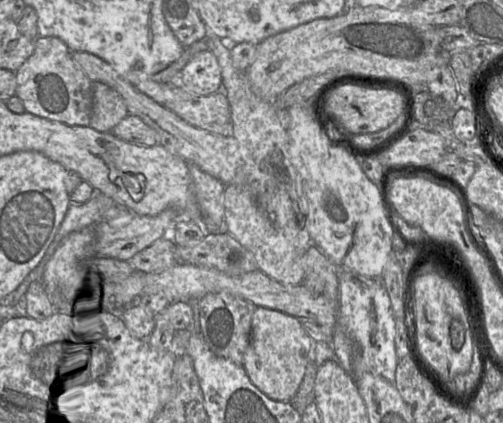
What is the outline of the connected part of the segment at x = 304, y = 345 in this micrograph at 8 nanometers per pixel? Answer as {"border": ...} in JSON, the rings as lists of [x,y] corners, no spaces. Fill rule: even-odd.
{"border":[[[257,307],[252,316],[250,343],[241,365],[262,393],[275,401],[290,402],[298,392],[308,364],[315,362],[315,343],[298,318]]]}

